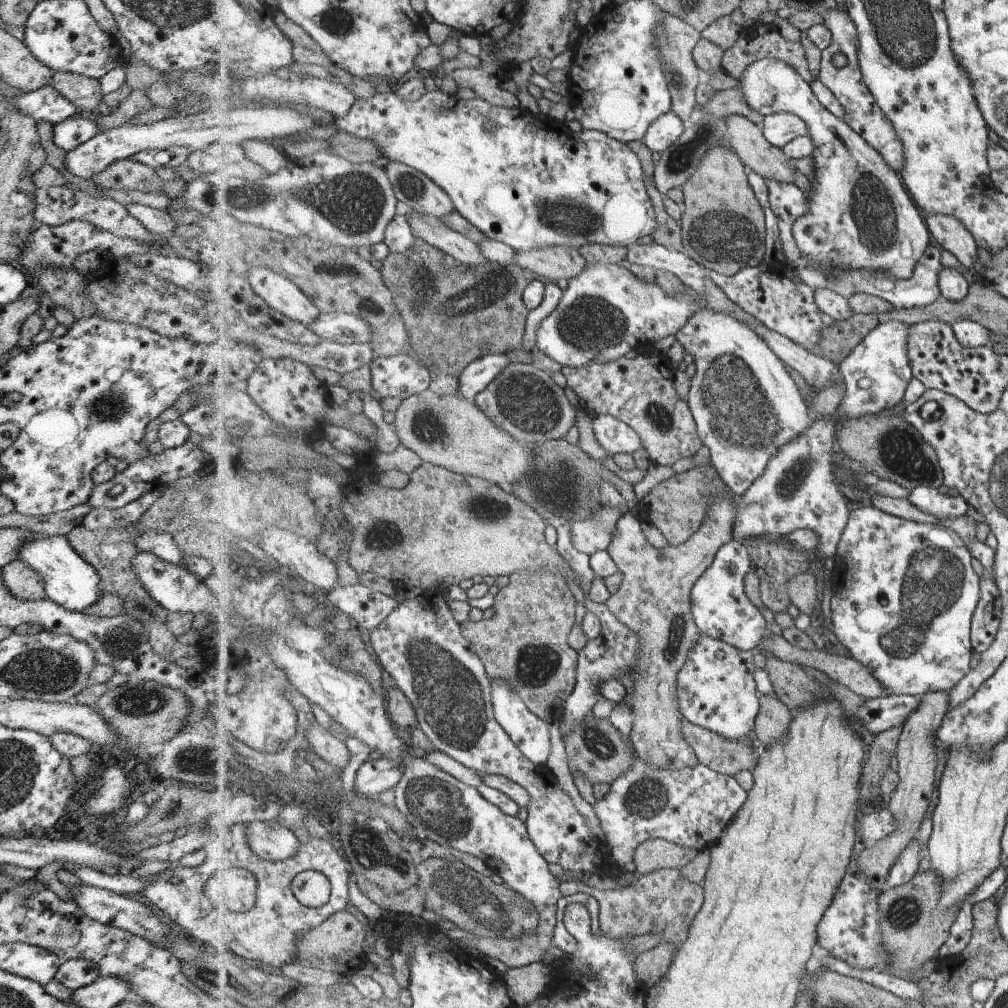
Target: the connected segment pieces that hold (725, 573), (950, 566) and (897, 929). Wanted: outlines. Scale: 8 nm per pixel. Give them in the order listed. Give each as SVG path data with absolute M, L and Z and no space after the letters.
M735 540L726 543L717 552L713 565L693 586L692 602L693 615L702 634L728 642L739 650L755 652L768 631L765 628L765 616L758 606L747 599L745 592L745 574L749 574L751 566L753 564L747 546Z
M865 503L864 507L855 509L849 517L849 526L845 527L840 545L835 556L836 568L833 570L832 580L835 586L831 598L832 622L835 628L834 642L851 654L861 664L864 664L872 674L885 686L886 696L889 695L925 695L929 692L952 691L971 670L972 645L972 618L975 609L980 604L980 577L975 574L971 560L972 552L964 538L951 527L938 525L937 523L915 522L901 518L871 503Z
M929 868L917 873L909 882L895 888L885 888L880 894L880 915L882 916L881 928L884 934L884 943L897 954L897 966L893 966L893 972L899 974L902 979L910 980L912 974L931 959L938 959L939 948L947 942L951 936L951 926L957 920L958 910L961 906L949 907L946 916L940 909L940 900L944 892L942 878Z

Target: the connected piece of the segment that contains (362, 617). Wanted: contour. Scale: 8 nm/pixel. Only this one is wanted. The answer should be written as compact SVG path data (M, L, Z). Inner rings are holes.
M359 583L354 586L337 587L327 597L328 602L339 612L345 613L357 629L365 629L371 634L399 606L396 596L375 592Z

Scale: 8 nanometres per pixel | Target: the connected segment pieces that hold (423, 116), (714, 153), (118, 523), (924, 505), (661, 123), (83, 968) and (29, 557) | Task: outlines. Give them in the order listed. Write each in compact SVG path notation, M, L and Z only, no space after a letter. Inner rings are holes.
M382 88L373 97L358 99L347 116L334 120L334 128L354 135L359 139L375 142L378 150L389 161L399 162L423 172L449 194L449 197L453 200L454 211L458 211L487 237L510 245L515 251L539 250L539 248L559 245L579 250L583 246L589 246L589 244L631 247L635 245L637 240L653 234L655 228L657 228L655 205L649 197L647 178L639 156L627 144L614 140L611 136L600 131L581 129L579 132L571 132L565 123L549 118L546 115L531 114L519 107L504 108L492 106L478 96L470 100L455 99L454 96L449 96L449 94L445 94L445 92L437 89L434 92L427 92L421 100L407 100L407 98L402 98L397 91L390 92ZM489 120L493 121L494 124L492 128L487 130Z
M715 146L703 156L697 172L684 185L682 239L685 254L710 272L736 275L745 267L764 264L765 210L749 182L745 165L731 147Z
M151 490L117 509L95 508L81 518L80 526L87 530L121 530L133 526L141 514L159 498L160 490Z
M919 485L910 490L909 499L917 508L940 519L956 519L965 515L969 503L961 495L947 496L945 489Z
M671 110L664 116L661 116L649 128L643 142L652 152L663 154L665 150L668 150L683 136L686 126L687 124Z
M75 958L61 962L54 975L54 980L63 984L65 988L75 991L81 987L89 986L98 977L99 970L89 960Z
M29 531L29 538L17 550L14 558L21 560L25 566L39 574L39 578L43 580L44 596L58 606L63 606L65 610L83 613L85 608L93 606L101 596L97 572L69 547L65 535L47 536L44 533Z

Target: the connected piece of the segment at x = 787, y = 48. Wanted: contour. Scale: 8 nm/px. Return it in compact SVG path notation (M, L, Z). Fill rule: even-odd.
M756 24L752 28L744 30L740 39L725 52L722 67L732 77L740 80L742 74L750 64L767 57L788 62L794 69L797 69L797 72L799 72L808 83L812 83L815 80L813 74L811 74L811 70L809 70L807 54L805 54L805 48L801 46L801 42L784 40L783 36L778 32L778 29L775 28L774 25L769 24Z

